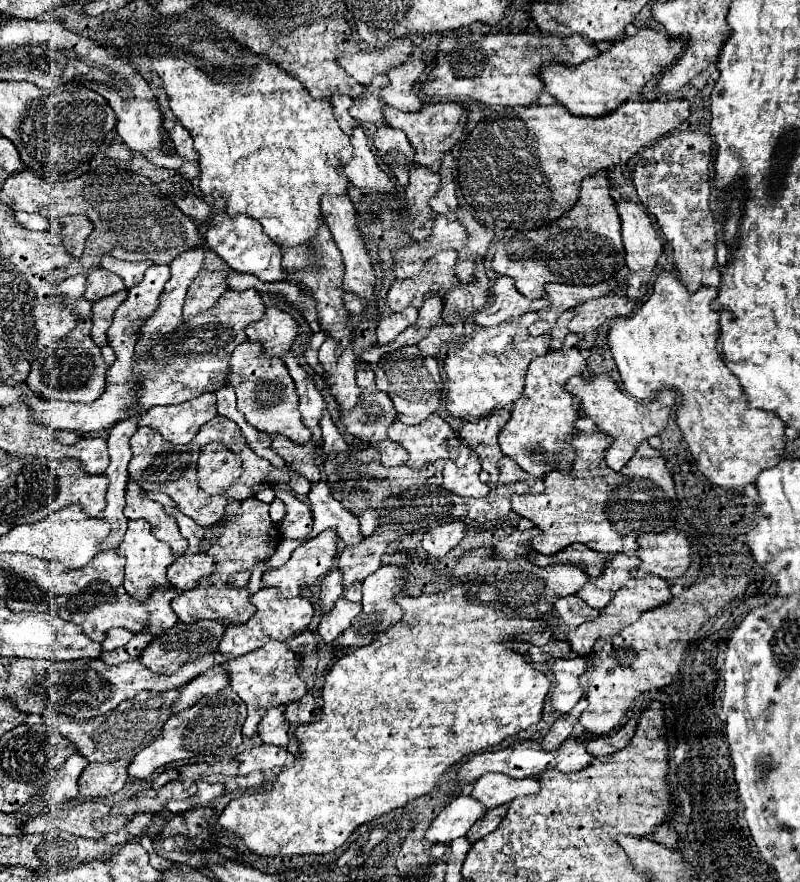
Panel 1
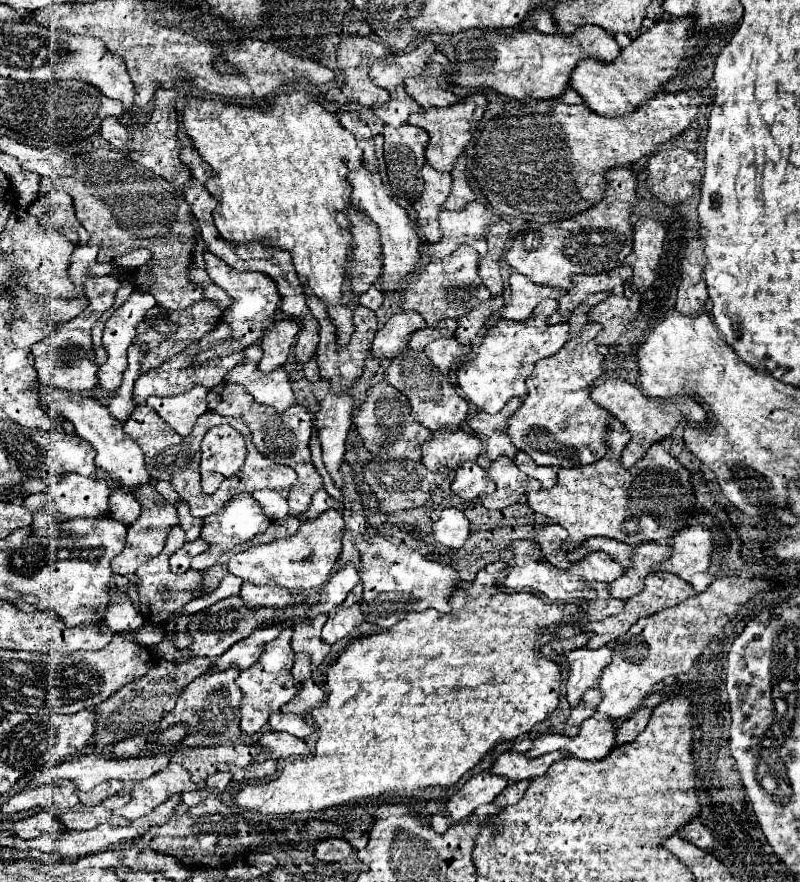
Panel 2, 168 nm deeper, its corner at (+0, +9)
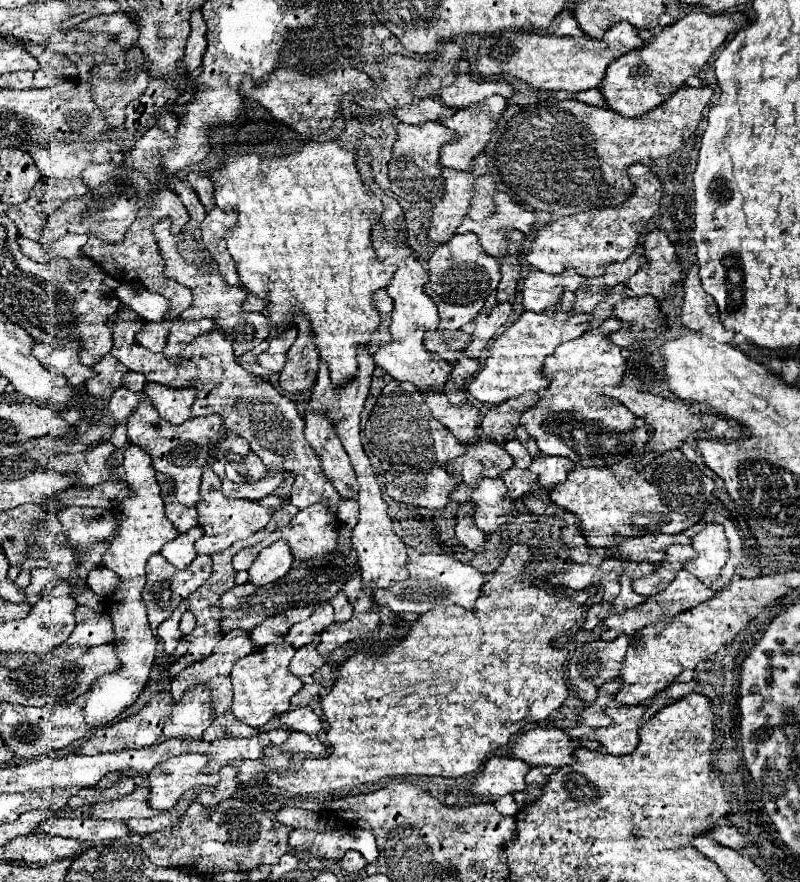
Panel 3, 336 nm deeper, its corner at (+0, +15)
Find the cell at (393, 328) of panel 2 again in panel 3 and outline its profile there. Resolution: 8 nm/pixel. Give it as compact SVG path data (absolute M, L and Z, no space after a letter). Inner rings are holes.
M417 330L413 334L409 334L407 338L401 338L401 340L393 340L389 344L385 344L375 356L375 364L379 368L383 368L391 378L395 380L403 380L403 382L411 382L417 386L419 392L425 392L425 390L433 390L433 392L443 392L445 388L445 382L451 374L451 366L447 364L441 364L435 360L433 354L429 354L425 350L423 344L423 338L425 338L425 330Z

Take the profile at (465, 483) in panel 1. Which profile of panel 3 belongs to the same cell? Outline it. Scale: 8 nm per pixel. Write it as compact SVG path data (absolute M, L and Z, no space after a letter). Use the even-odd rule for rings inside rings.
M501 478L479 480L477 488L473 490L471 502L475 502L477 506L477 514L473 520L485 534L499 530L517 514L515 500L507 496L507 486Z

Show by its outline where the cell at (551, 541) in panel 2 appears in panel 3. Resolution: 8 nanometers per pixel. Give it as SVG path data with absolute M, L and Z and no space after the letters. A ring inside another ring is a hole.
M575 532L575 546L571 544L569 550L571 550L571 558L573 558L575 562L579 562L579 564L589 562L591 556L593 556L593 552L595 552L595 548L589 548L587 542L583 540L583 536L577 534L577 532Z

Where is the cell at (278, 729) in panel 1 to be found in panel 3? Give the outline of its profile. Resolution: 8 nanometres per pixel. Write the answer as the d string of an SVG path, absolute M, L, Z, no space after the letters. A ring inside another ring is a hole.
M293 708L285 714L281 714L281 724L285 724L289 730L303 732L309 736L317 736L323 730L323 720L311 710L311 708Z

